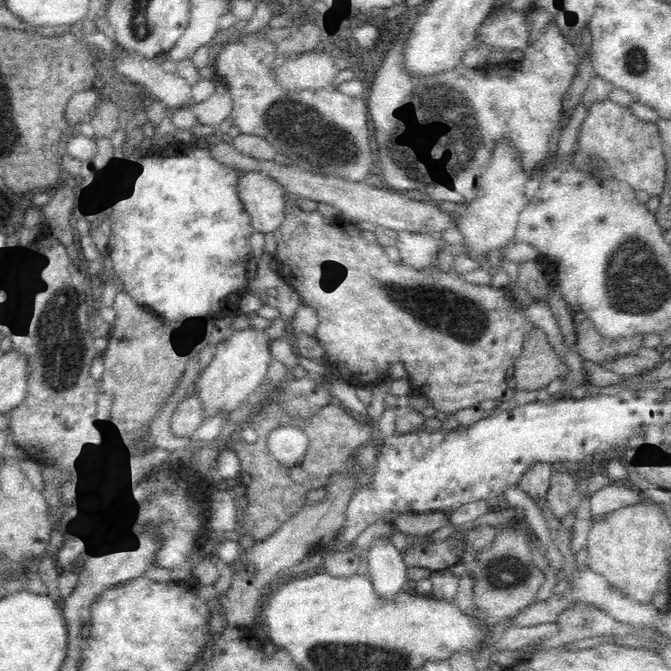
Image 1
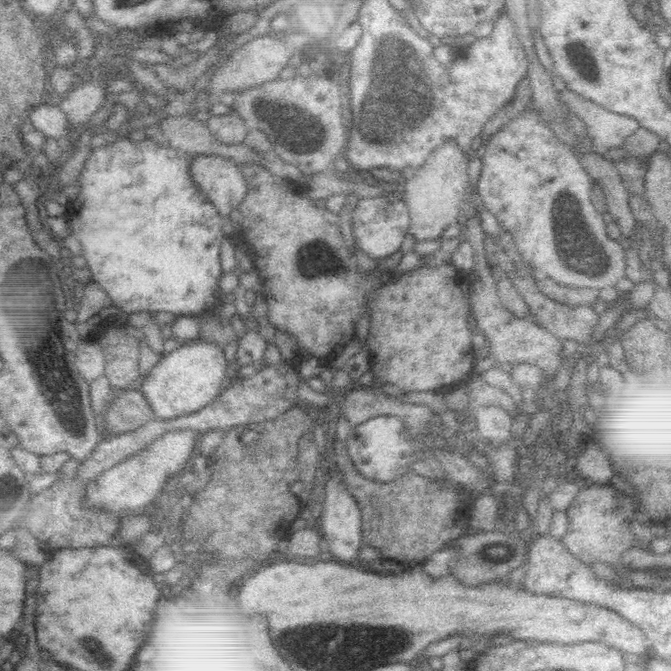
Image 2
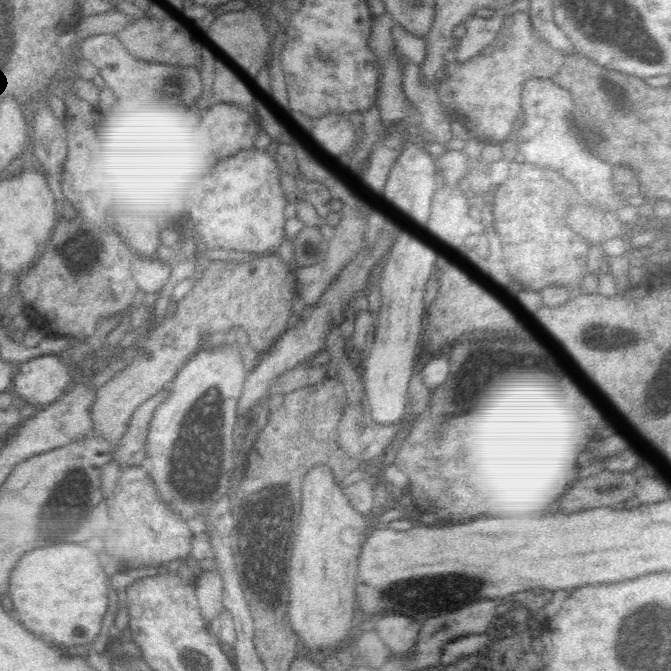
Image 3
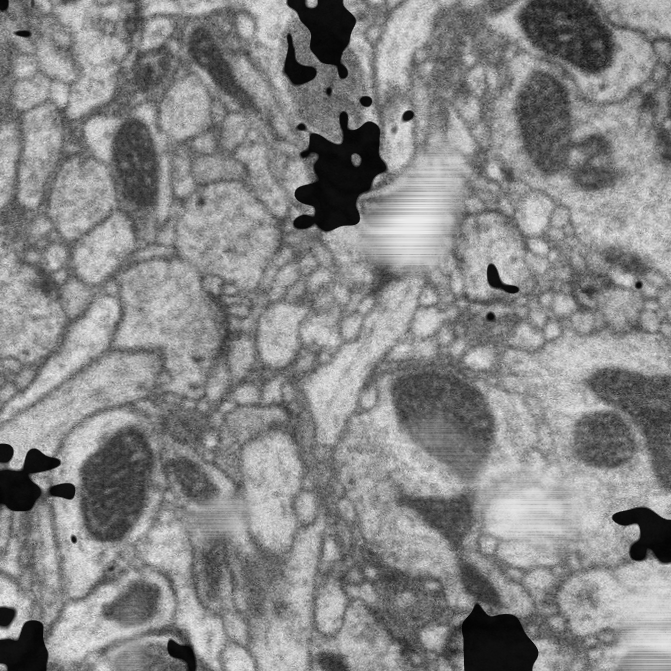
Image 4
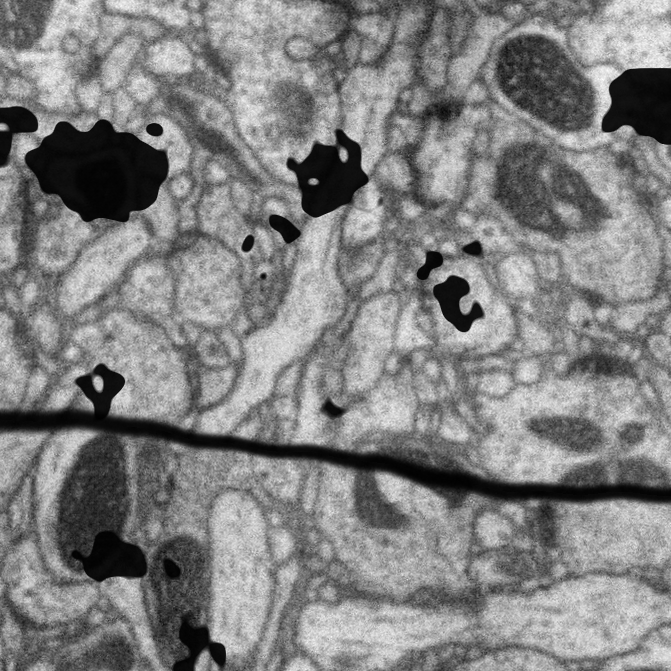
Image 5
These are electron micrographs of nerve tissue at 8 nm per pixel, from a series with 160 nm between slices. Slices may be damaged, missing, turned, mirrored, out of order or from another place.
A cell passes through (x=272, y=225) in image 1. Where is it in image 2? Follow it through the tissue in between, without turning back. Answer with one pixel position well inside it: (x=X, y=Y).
(x=220, y=180)

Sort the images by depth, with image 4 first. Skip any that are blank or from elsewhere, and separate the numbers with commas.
4, 5, 3, 2, 1

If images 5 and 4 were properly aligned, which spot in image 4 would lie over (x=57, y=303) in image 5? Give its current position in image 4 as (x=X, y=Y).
(x=81, y=250)

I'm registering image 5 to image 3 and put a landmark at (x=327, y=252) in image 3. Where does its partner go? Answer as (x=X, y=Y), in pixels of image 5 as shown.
(x=232, y=354)

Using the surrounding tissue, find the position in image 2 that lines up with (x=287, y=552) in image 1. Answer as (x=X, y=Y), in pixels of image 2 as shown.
(x=242, y=539)

